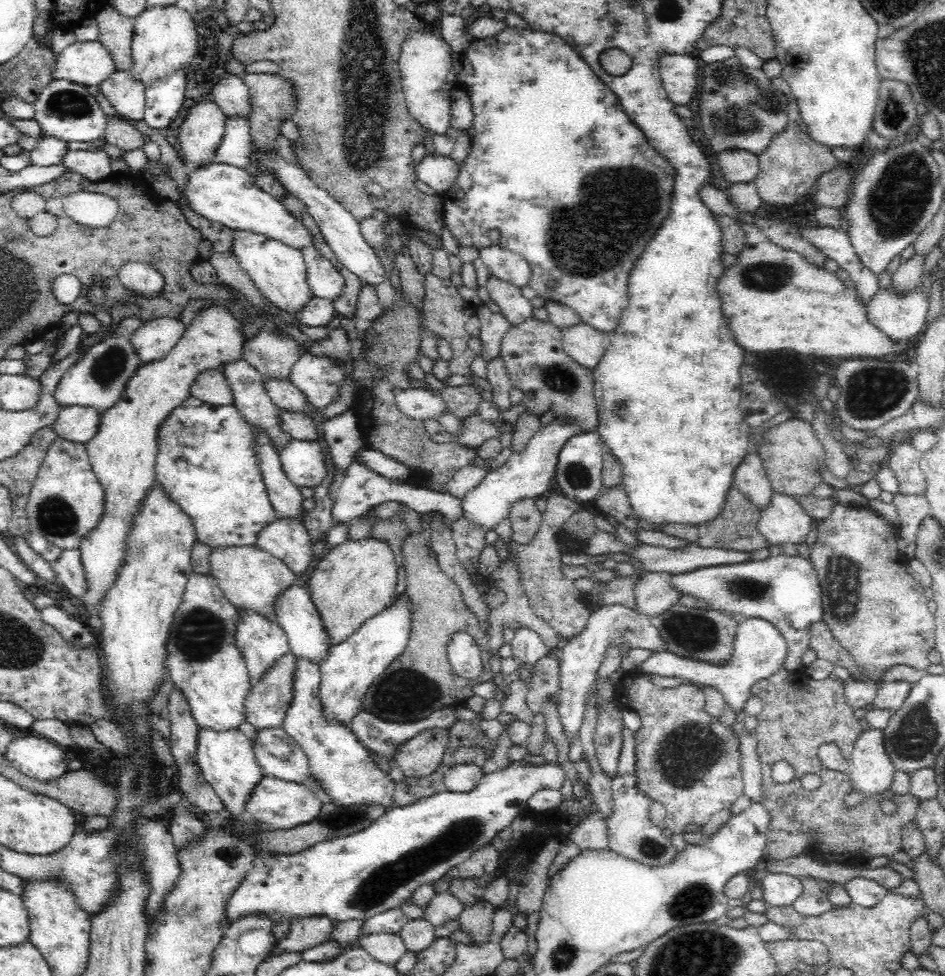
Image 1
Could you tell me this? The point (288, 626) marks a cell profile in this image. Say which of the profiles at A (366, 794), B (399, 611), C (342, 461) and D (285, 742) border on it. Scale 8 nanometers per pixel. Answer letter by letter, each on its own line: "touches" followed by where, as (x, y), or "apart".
A: touches (307, 658)
B: touches (324, 655)
C: apart
D: apart

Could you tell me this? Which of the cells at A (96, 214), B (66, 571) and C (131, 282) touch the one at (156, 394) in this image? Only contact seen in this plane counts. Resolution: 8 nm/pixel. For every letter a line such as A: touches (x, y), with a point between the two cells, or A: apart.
A: apart
B: touches (83, 573)
C: apart

